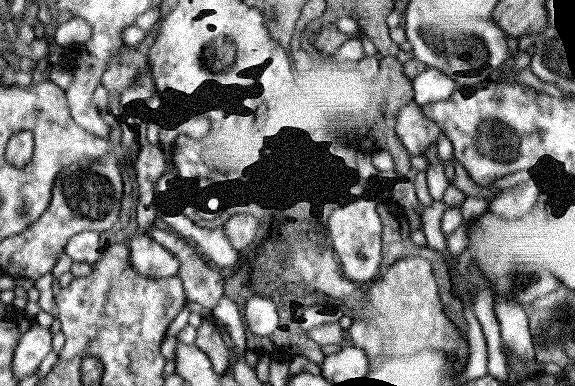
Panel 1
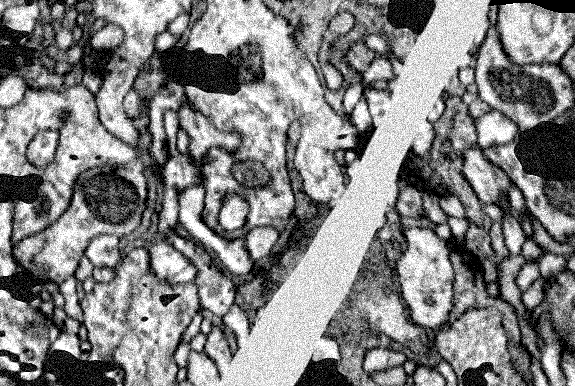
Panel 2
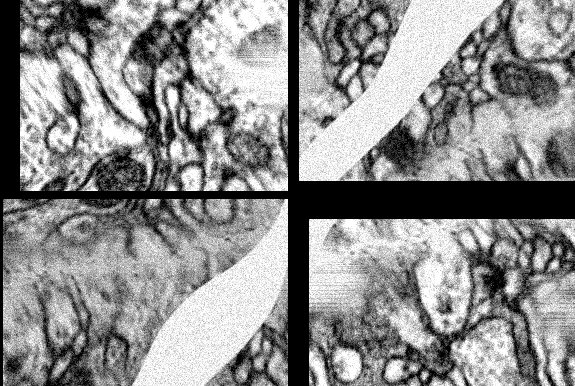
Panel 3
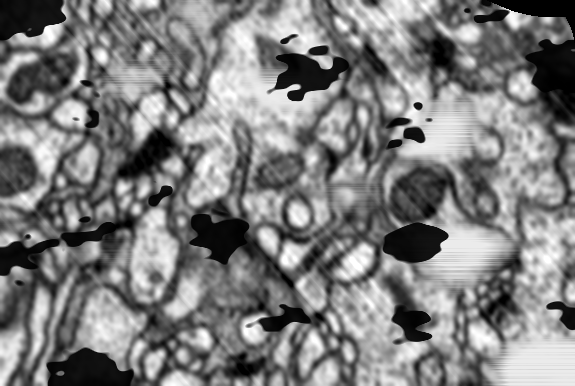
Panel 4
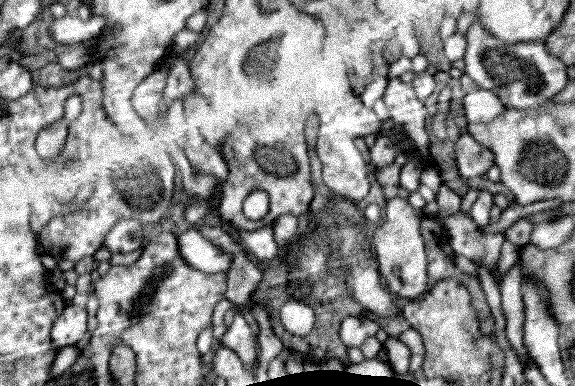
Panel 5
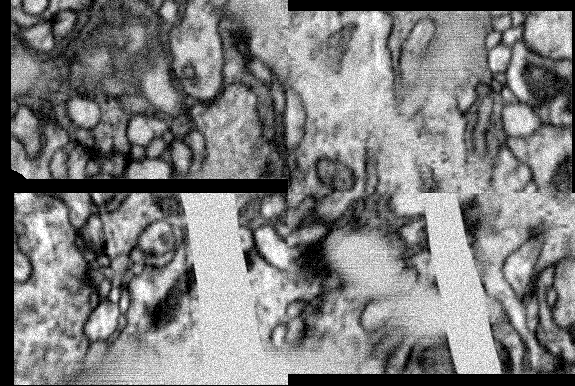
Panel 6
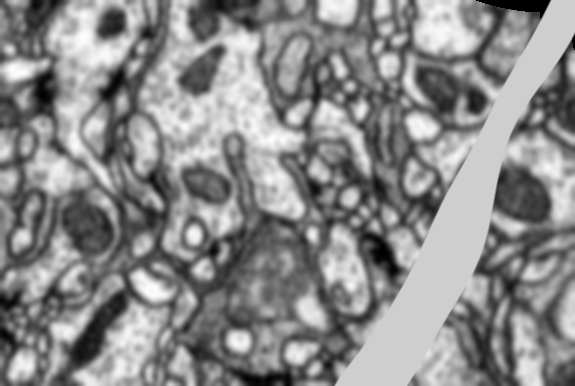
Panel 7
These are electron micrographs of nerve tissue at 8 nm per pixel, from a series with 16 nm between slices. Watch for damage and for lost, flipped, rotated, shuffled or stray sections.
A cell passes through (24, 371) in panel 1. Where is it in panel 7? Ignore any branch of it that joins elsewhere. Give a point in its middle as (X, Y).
(24, 363)

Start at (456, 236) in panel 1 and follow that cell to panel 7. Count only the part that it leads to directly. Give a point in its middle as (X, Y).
(498, 289)

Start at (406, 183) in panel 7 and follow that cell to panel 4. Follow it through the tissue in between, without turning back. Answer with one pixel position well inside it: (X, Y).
(81, 167)

